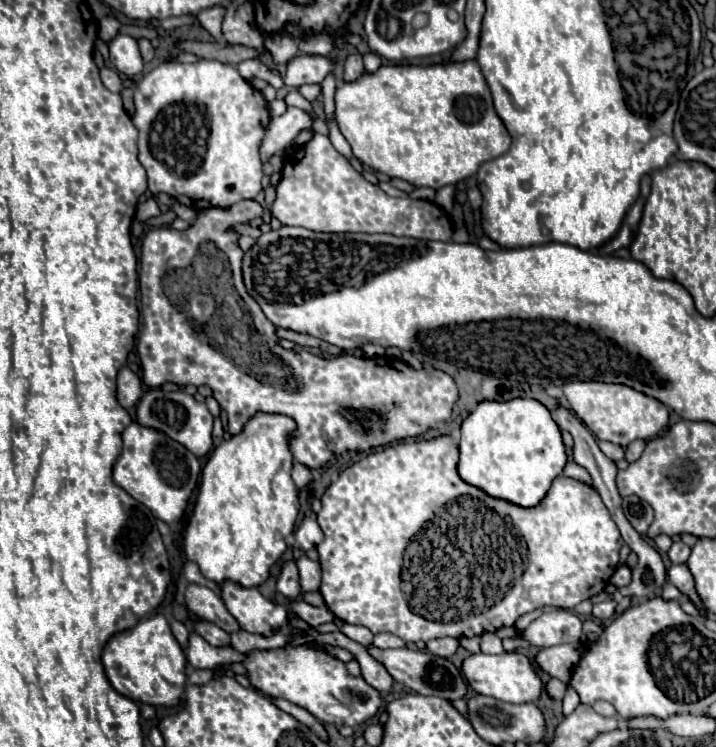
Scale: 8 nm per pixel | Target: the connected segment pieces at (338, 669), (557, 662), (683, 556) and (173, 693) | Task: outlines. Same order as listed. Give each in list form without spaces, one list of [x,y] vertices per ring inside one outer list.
[[[294,646],[286,650],[250,652],[244,662],[248,680],[264,694],[272,698],[284,698],[296,706],[306,708],[322,724],[362,724],[372,718],[382,706],[380,692],[364,682],[362,676],[354,678],[346,672],[344,662],[328,656],[326,652],[312,650],[306,646]]]
[[[560,644],[554,648],[544,648],[536,662],[544,672],[550,672],[552,678],[568,682],[568,672],[578,664],[582,654],[582,644]]]
[[[674,542],[672,548],[668,550],[668,556],[672,562],[686,562],[690,558],[690,552],[692,552],[692,548],[686,546],[684,542]]]
[[[162,614],[156,616],[148,616],[142,618],[134,628],[116,634],[102,652],[102,664],[106,670],[106,676],[110,680],[110,684],[126,698],[134,700],[134,702],[146,702],[152,706],[172,706],[180,700],[182,692],[184,692],[184,680],[186,680],[186,656],[184,650],[180,648],[180,644],[176,642],[176,638],[172,636],[170,624]]]

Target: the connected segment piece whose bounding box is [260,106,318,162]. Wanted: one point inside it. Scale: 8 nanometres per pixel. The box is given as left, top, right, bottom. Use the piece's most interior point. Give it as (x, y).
(282, 132)

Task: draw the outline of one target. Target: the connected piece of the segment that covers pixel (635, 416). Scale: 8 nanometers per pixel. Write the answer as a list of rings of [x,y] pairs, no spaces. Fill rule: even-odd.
[[[570,382],[564,386],[564,394],[570,402],[572,412],[586,424],[586,428],[598,438],[598,440],[608,440],[620,446],[628,446],[634,440],[644,440],[656,438],[670,420],[668,408],[636,390],[630,386],[620,386],[620,384],[604,384],[604,382]]]

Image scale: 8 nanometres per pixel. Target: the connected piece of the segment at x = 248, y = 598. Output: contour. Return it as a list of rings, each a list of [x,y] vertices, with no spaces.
[[[234,582],[220,584],[222,600],[240,628],[250,634],[272,636],[288,620],[288,610],[266,600],[256,588],[242,588]]]

